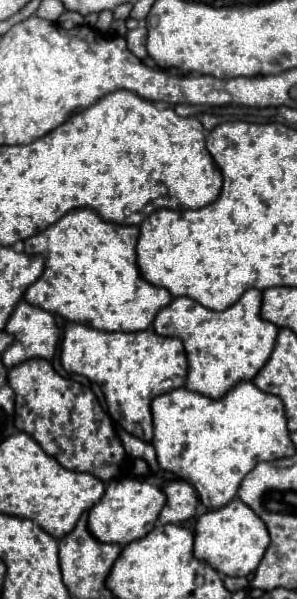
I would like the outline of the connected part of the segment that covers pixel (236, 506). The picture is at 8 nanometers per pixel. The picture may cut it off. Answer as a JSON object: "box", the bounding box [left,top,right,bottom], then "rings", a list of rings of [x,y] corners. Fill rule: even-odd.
{"box":[194,498,270,576],"rings":[[[234,498],[230,504],[218,510],[210,510],[196,522],[194,538],[194,556],[206,560],[212,568],[224,576],[248,576],[252,574],[260,560],[264,558],[266,548],[270,546],[270,536],[266,524],[246,506],[240,498]]]}

